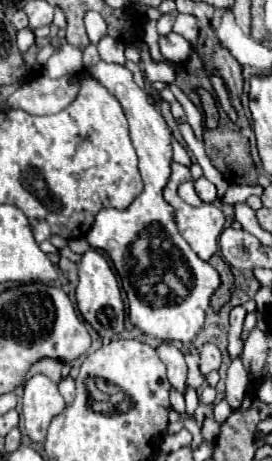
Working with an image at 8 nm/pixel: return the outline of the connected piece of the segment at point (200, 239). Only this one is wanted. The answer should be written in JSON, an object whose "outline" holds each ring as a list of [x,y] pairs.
{"outline":[[[173,161],[171,166],[172,173],[169,179],[165,190],[163,191],[163,196],[173,209],[175,210],[175,222],[177,228],[179,228],[179,232],[181,232],[181,236],[189,242],[189,246],[191,246],[191,250],[199,256],[199,258],[203,258],[203,260],[209,260],[213,254],[217,254],[219,252],[219,234],[221,234],[221,230],[223,230],[223,226],[225,226],[225,214],[215,206],[215,204],[201,204],[201,206],[187,206],[187,202],[183,202],[181,198],[179,198],[179,194],[177,193],[177,189],[180,184],[183,182],[187,182],[187,180],[193,180],[193,176],[191,176],[190,169],[178,164]]]}

